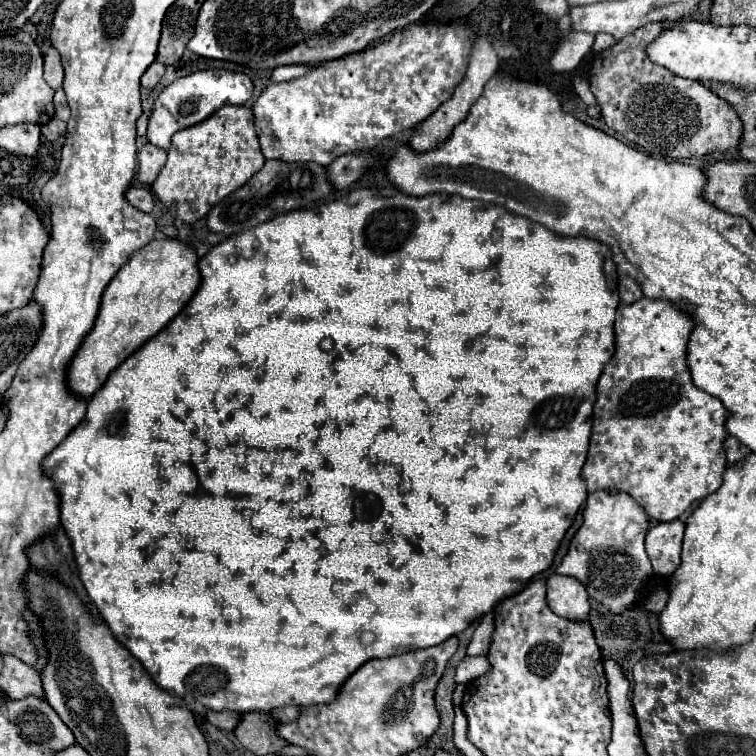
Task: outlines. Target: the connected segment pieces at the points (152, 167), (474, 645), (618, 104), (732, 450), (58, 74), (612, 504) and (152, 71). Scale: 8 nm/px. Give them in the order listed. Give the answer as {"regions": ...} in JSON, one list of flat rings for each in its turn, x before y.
{"regions":[[[145,144,139,152,139,166,137,166,137,180,145,186,153,184,161,168,165,166,167,152,161,148,153,148,153,144]],[[485,614,477,628,475,628,475,634,473,634,473,640,467,648,467,656,481,656,489,650,489,644,491,644,491,634,493,634,493,616,491,614]],[[659,22,645,24,645,26,637,28,637,32,619,40,615,46,595,54,591,70,589,70,589,84,591,84,593,96,597,98,597,104,601,106,605,124,655,158,681,160,681,158,691,158,691,156,703,156,713,150,737,152,743,124,741,124,739,116,735,114,735,110,725,100,715,96,707,86,695,82,695,80,679,78,673,72,647,60,645,44,653,42,661,30,663,30,663,24,659,24]],[[727,436,727,440,725,440,725,454,727,454,727,464,735,464,737,460,743,460,745,456,749,456,751,450,743,442,739,442,737,438]],[[49,48,45,52,45,80,53,90,61,88,63,84,63,66,61,66,59,52,55,48]],[[609,490,589,494,583,508,583,526,571,540,571,548,557,568,557,574,579,580,587,588,589,598,603,604,613,616,627,612,635,604,645,580,653,574,643,546,647,528,649,516,645,508,629,494]],[[153,62,153,64,147,68,147,72,141,76,141,86,153,90,153,88,157,86,157,82,161,80,163,72,165,72,165,66,163,66,161,62]]]}

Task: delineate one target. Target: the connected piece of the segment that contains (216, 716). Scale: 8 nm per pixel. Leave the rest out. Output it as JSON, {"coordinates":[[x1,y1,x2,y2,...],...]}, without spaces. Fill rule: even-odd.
{"coordinates":[[223,710,223,712,207,712,207,720,211,724,215,724,217,728,223,730,235,730,235,726,239,724,239,714,231,712,231,710]]}

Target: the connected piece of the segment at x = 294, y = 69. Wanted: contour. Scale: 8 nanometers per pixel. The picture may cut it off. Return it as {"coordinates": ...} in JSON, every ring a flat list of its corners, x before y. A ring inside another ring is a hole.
{"coordinates":[[279,66,273,70,271,74,271,82,285,82,285,80,293,80,303,76,305,72,309,72,311,66]]}

